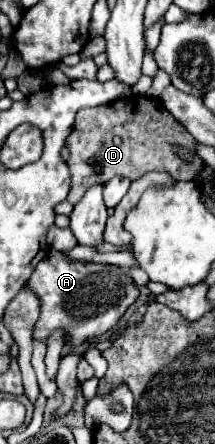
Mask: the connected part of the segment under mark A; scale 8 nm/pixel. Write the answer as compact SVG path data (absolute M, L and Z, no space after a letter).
M55 250L37 264L27 290L31 290L41 302L41 316L35 324L33 338L47 342L55 330L63 330L69 350L79 348L89 338L109 332L125 310L139 298L139 288L135 286L131 274L119 266L75 262Z

